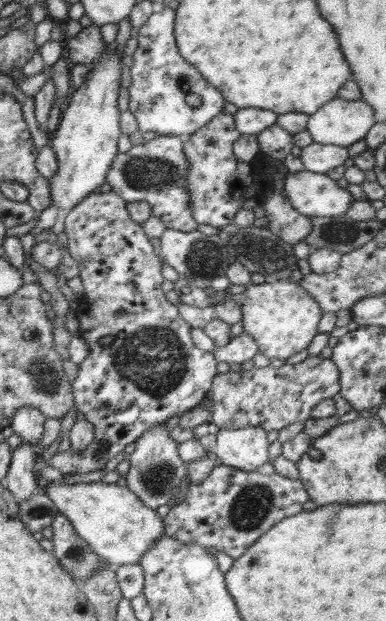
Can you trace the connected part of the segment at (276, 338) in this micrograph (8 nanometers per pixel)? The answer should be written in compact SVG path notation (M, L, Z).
M278 280L274 283L250 284L240 294L229 294L227 300L237 301L242 309L243 331L257 341L259 353L272 358L287 359L311 344L319 334L319 320L323 312L319 303L299 283Z

